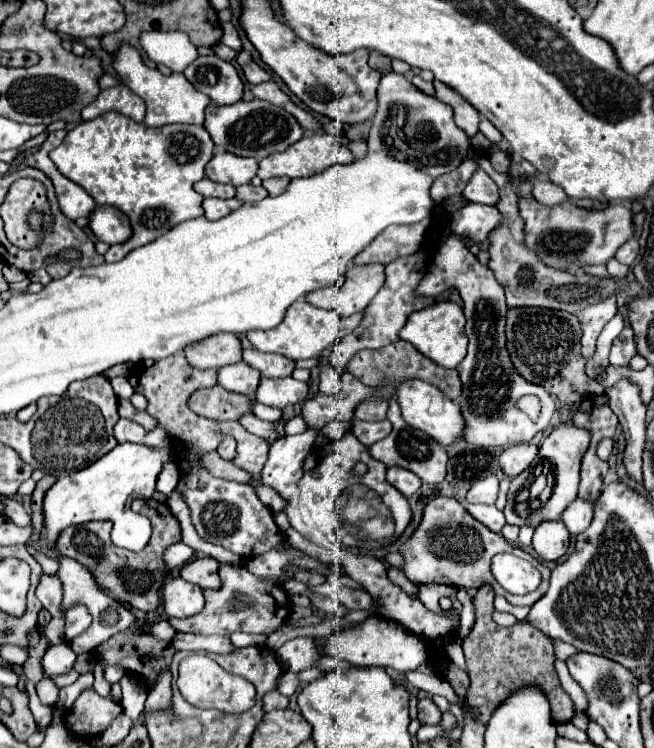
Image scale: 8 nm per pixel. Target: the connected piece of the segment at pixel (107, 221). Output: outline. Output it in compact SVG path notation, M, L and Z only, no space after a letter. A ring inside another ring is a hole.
M98 206L88 218L94 236L106 244L120 244L132 236L130 222L124 216L124 212L120 212L118 208Z

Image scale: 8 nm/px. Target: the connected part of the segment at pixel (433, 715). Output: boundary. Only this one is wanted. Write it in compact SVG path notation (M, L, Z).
M422 698L420 702L418 702L418 720L420 720L420 724L422 726L426 726L426 724L440 724L440 712L438 712L438 708L436 708L436 704L432 702L432 700L428 700L428 698Z

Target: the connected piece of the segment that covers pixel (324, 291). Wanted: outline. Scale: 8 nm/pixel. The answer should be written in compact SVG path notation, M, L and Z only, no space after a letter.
M384 264L350 266L344 284L312 290L306 300L316 308L336 312L338 316L352 316L354 312L364 310L384 286L384 268Z

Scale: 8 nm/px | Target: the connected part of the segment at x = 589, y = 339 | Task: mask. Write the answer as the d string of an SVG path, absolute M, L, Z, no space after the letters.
M608 298L596 306L582 310L582 356L590 358L596 350L596 338L600 336L602 328L614 318L616 314L616 298Z

